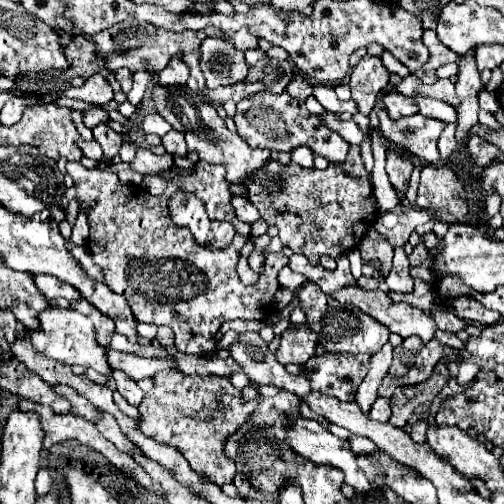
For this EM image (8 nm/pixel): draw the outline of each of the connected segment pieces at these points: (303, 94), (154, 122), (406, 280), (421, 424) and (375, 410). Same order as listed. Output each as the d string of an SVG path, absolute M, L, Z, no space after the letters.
M296 78L296 80L292 80L290 84L288 84L288 88L286 88L294 98L298 98L298 100L306 100L310 94L312 94L312 84L308 84L306 80L302 80L302 78Z
M152 112L144 118L144 134L164 136L168 130L170 130L170 124L166 124L166 120L158 112Z
M394 248L394 264L386 276L386 284L390 290L402 294L410 294L414 290L414 280L408 274L408 256L404 254L404 248Z
M418 420L414 426L412 426L412 432L410 432L410 436L412 436L412 440L414 442L426 442L426 432L428 432L428 420Z
M376 398L370 410L370 418L378 422L388 422L390 420L390 400L388 398Z

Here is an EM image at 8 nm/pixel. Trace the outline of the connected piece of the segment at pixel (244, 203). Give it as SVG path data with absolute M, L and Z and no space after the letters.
M232 196L232 208L234 208L238 220L242 220L242 222L250 222L250 224L252 224L254 220L260 218L258 210L256 210L256 208L252 206L252 202L248 202L248 198L244 198L244 196Z

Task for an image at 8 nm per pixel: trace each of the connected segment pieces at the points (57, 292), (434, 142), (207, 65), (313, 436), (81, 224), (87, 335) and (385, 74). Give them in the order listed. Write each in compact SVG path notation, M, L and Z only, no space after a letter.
M36 274L34 276L34 282L36 286L40 288L40 292L48 298L48 300L54 300L54 298L60 298L64 296L66 300L74 300L76 296L72 292L76 292L72 286L64 286L64 282L52 278L52 276L42 276L42 274Z
M380 110L378 116L380 116L382 136L388 142L426 160L428 164L436 164L440 160L438 138L446 126L444 122L432 120L420 114L392 120L386 110Z
M206 38L200 46L200 70L204 72L206 86L232 86L248 76L244 52L236 50L232 42Z
M298 416L296 422L294 422L294 428L288 432L288 438L286 438L286 440L288 440L290 448L296 450L300 456L304 456L304 458L308 458L308 460L312 460L312 462L316 462L316 464L332 464L332 466L340 468L340 470L344 472L344 476L346 476L346 484L350 484L356 492L362 492L362 494L372 492L370 480L366 478L366 474L364 474L360 468L356 468L358 454L352 452L350 442L348 442L348 440L342 440L342 438L338 438L338 436L334 436L334 434L328 432L324 426L320 426L316 420L306 420L306 418Z
M80 209L78 218L72 227L70 239L75 244L87 244L89 240L89 230L87 214L84 210Z
M50 308L40 312L40 332L30 332L32 338L32 346L42 352L44 356L58 360L62 364L70 364L70 366L84 366L84 368L94 368L96 372L104 374L106 378L112 376L112 368L108 366L106 360L106 348L102 348L96 340L96 328L92 328L92 322L88 320L88 316L82 316L76 310L64 310L64 308Z
M364 56L350 74L350 90L352 100L358 104L358 112L364 116L370 114L370 110L376 104L376 96L380 90L388 86L390 72L384 68L380 56Z

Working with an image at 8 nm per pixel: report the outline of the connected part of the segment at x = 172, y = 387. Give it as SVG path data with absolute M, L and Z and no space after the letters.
M178 370L156 372L154 390L146 394L140 404L142 420L138 422L144 436L172 444L182 452L188 464L210 482L225 484L233 482L236 465L222 452L222 442L234 432L234 426L246 422L252 414L250 406L258 406L262 396L258 394L252 402L244 402L242 392L230 384L226 376L184 376Z

